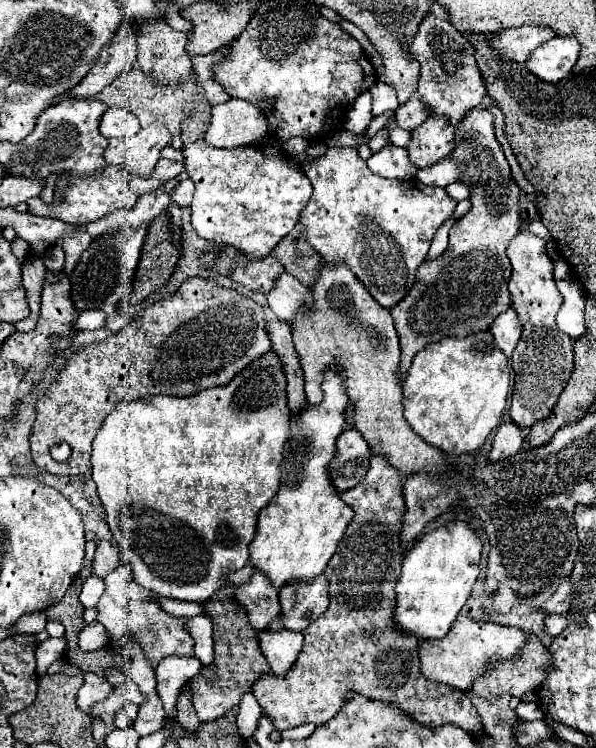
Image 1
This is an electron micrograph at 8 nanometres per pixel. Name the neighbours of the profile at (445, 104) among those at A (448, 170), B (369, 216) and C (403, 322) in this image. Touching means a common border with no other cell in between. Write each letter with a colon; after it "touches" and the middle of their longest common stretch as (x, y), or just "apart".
A: apart
B: apart
C: touches (464, 114)

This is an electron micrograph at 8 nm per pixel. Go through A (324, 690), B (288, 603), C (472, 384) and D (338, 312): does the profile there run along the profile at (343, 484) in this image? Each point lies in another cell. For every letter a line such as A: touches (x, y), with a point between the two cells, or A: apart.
A: touches (363, 477)
B: apart
C: apart
D: touches (363, 436)

